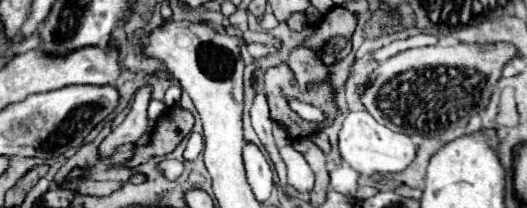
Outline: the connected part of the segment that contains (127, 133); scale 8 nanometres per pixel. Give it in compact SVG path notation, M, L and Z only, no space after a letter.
M143 87L135 95L135 103L131 107L131 113L127 119L115 127L97 147L97 157L109 157L113 155L121 145L135 143L147 129L147 105L151 101L151 89Z

